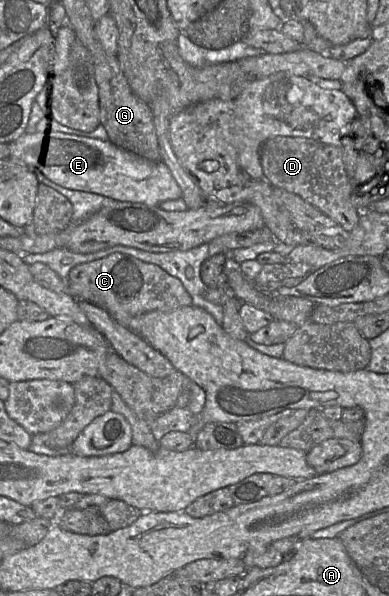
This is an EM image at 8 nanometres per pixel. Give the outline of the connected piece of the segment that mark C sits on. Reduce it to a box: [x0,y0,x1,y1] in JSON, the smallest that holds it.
[68,253,192,328]

